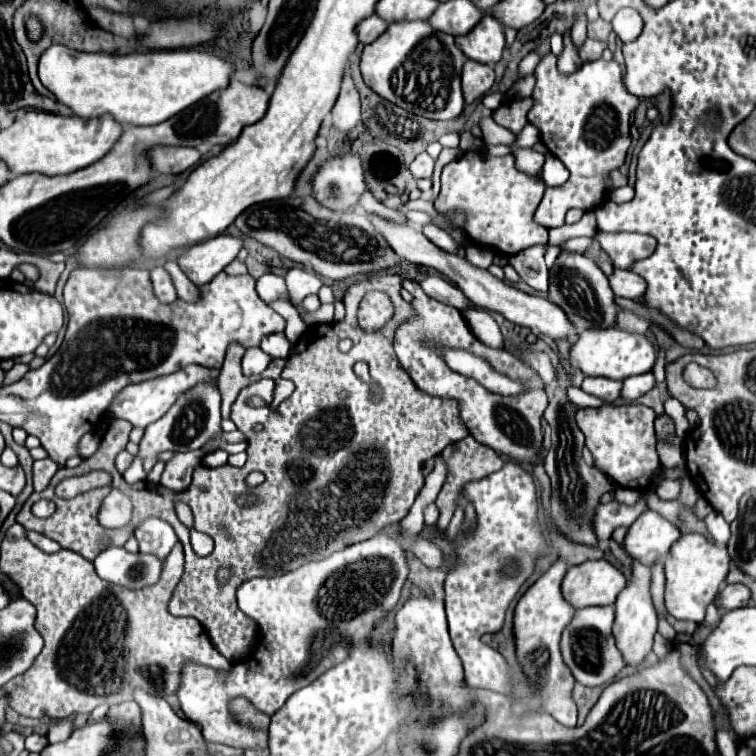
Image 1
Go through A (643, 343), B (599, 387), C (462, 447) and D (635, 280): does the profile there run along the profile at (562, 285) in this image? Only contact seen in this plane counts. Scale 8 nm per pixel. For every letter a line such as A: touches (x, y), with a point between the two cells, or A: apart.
A: touches (597, 328)
B: apart
C: apart
D: touches (610, 287)

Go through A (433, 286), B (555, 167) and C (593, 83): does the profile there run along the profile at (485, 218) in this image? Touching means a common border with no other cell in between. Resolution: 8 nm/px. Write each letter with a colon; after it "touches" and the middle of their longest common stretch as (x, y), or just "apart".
A: apart
B: touches (543, 181)
C: touches (534, 212)

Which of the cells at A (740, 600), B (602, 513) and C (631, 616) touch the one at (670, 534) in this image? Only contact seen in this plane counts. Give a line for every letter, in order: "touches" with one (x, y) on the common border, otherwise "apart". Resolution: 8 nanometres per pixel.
A: apart
B: touches (636, 518)
C: touches (641, 562)

